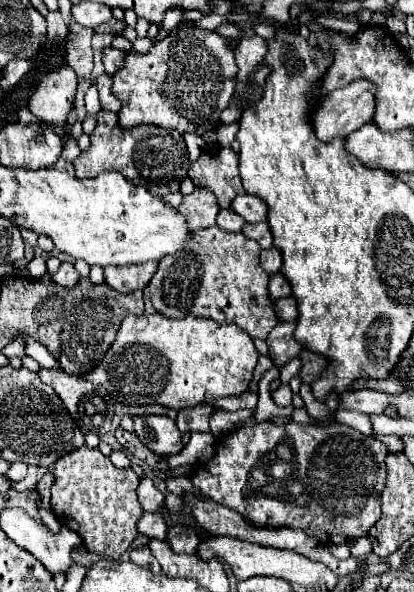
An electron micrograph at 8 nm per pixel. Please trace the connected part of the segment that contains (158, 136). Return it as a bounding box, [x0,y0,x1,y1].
[72,110,190,196]

